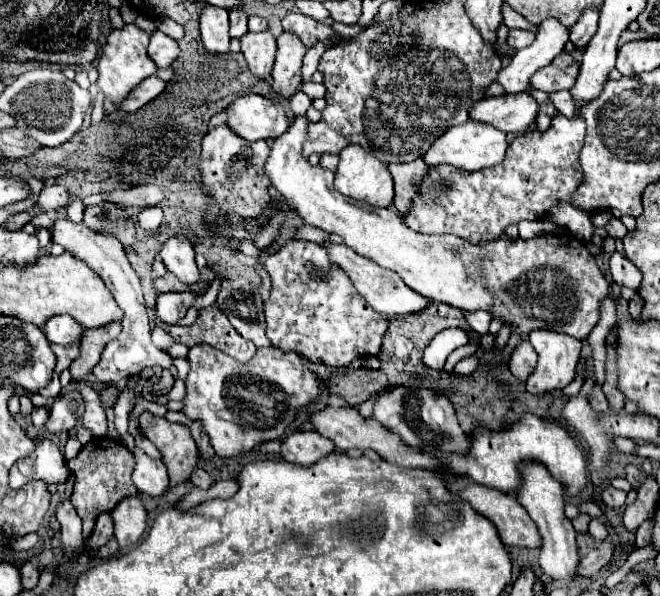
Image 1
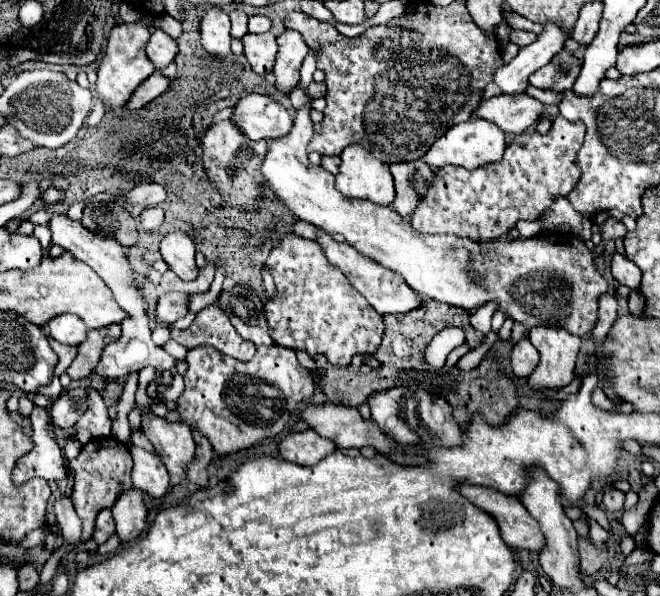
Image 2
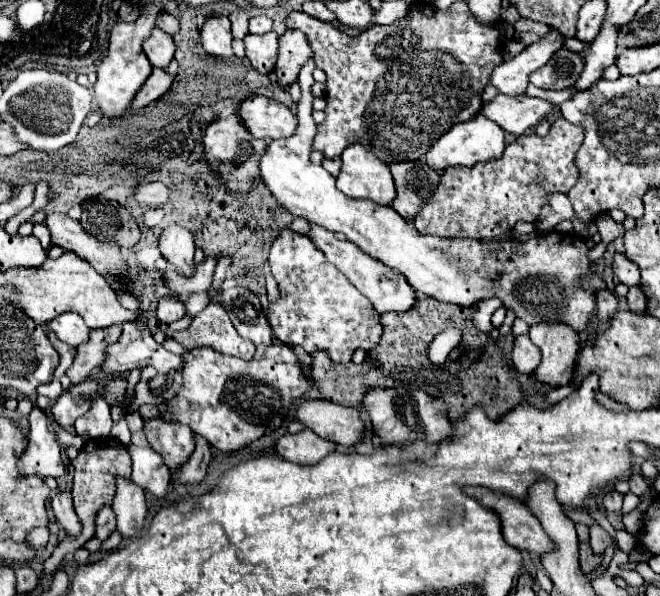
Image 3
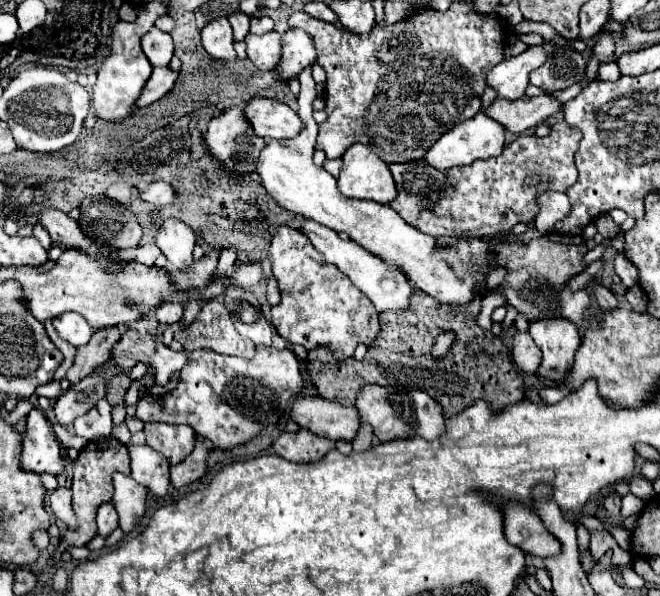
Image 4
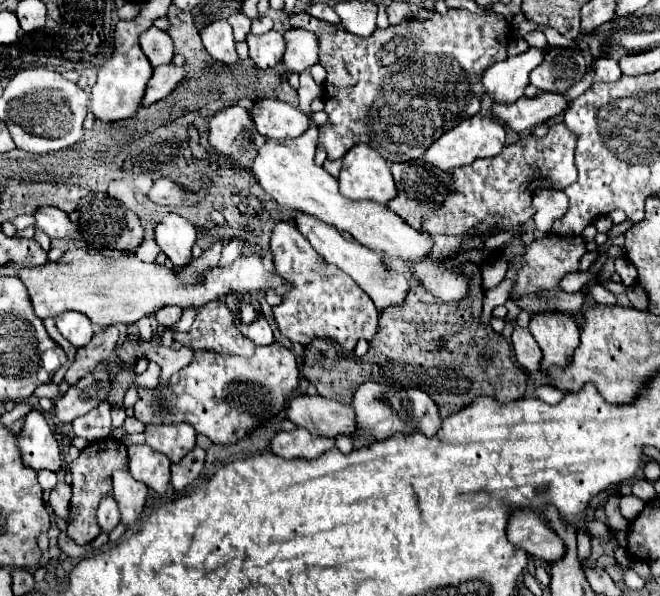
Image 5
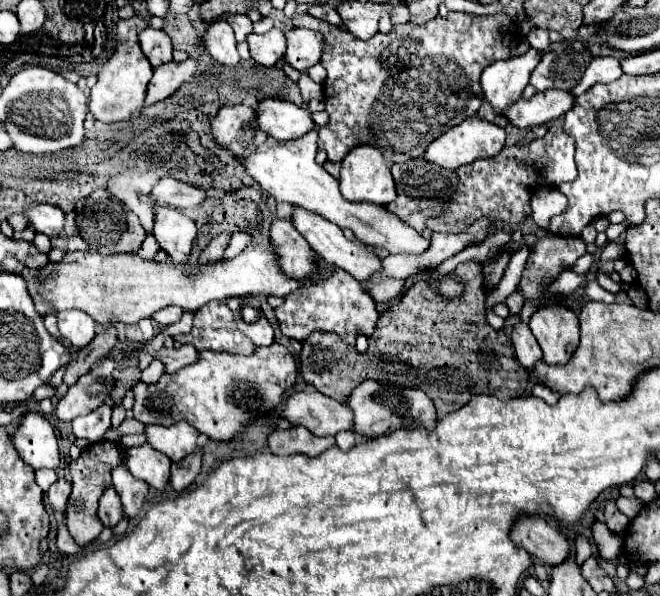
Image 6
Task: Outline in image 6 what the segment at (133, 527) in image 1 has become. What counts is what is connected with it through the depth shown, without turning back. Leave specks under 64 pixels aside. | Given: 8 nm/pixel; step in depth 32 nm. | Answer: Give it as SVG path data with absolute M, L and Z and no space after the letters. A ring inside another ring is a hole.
M120 466L120 468L112 470L112 486L114 486L116 494L120 496L124 518L132 520L144 504L144 498L148 494L148 484L132 478L128 468Z

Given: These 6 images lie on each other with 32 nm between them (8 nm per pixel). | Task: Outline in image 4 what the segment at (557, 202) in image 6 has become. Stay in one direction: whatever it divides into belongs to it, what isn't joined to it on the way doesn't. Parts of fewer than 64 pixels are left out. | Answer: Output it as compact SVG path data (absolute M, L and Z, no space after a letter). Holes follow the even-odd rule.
M548 192L540 196L540 212L534 220L534 226L540 234L546 234L554 228L556 222L564 220L570 214L570 202L564 192Z

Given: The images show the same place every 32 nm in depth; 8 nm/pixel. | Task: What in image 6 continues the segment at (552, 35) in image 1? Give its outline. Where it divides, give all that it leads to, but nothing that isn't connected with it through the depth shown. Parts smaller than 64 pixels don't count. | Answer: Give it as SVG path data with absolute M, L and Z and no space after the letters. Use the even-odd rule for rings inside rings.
M528 50L522 56L494 62L482 72L482 90L484 98L492 104L496 112L502 112L506 106L514 104L524 88L528 86L530 74L540 62L538 50Z

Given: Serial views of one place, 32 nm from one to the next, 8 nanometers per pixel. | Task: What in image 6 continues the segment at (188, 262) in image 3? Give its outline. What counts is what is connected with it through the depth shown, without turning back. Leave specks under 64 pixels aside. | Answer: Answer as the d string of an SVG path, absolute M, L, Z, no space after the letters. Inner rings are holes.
M158 206L158 212L156 212L156 220L154 220L154 230L152 230L156 242L160 244L160 248L172 258L174 264L182 264L182 262L188 262L190 258L190 248L196 240L196 224L184 216L182 212L178 212L176 208L172 206Z

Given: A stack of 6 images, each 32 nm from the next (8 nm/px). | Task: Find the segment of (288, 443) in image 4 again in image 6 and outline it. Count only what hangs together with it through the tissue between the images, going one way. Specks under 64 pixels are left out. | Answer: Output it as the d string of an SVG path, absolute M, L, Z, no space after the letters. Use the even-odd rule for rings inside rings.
M294 426L290 430L274 430L268 436L268 448L272 450L272 454L278 456L304 454L314 458L332 446L334 446L334 438L314 436L310 434L310 430L304 430L302 426Z

